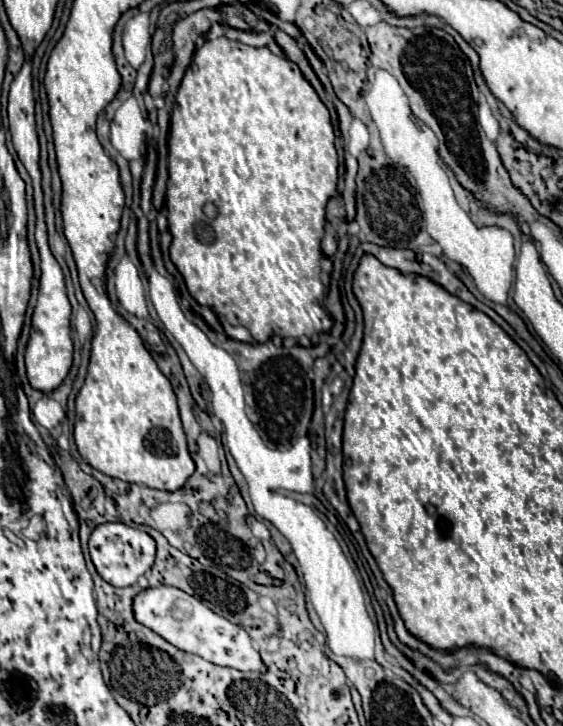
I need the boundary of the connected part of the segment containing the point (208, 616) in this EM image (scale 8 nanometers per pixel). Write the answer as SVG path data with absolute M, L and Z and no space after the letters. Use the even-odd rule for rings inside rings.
M161 585L155 589L141 591L133 599L133 613L139 623L151 627L155 633L159 633L163 639L167 639L181 651L201 655L203 659L215 665L227 665L241 671L257 671L263 665L259 653L251 647L251 639L243 627L223 619L221 615L215 615L195 597L175 587Z

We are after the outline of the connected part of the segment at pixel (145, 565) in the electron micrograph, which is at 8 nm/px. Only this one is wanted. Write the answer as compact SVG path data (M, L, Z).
M119 521L117 523L103 523L103 525L95 527L89 537L91 561L97 569L97 573L113 587L135 585L137 579L143 573L147 573L147 569L151 569L155 565L155 551L157 551L157 547L155 547L155 539L151 535L147 535L141 529L127 527Z

